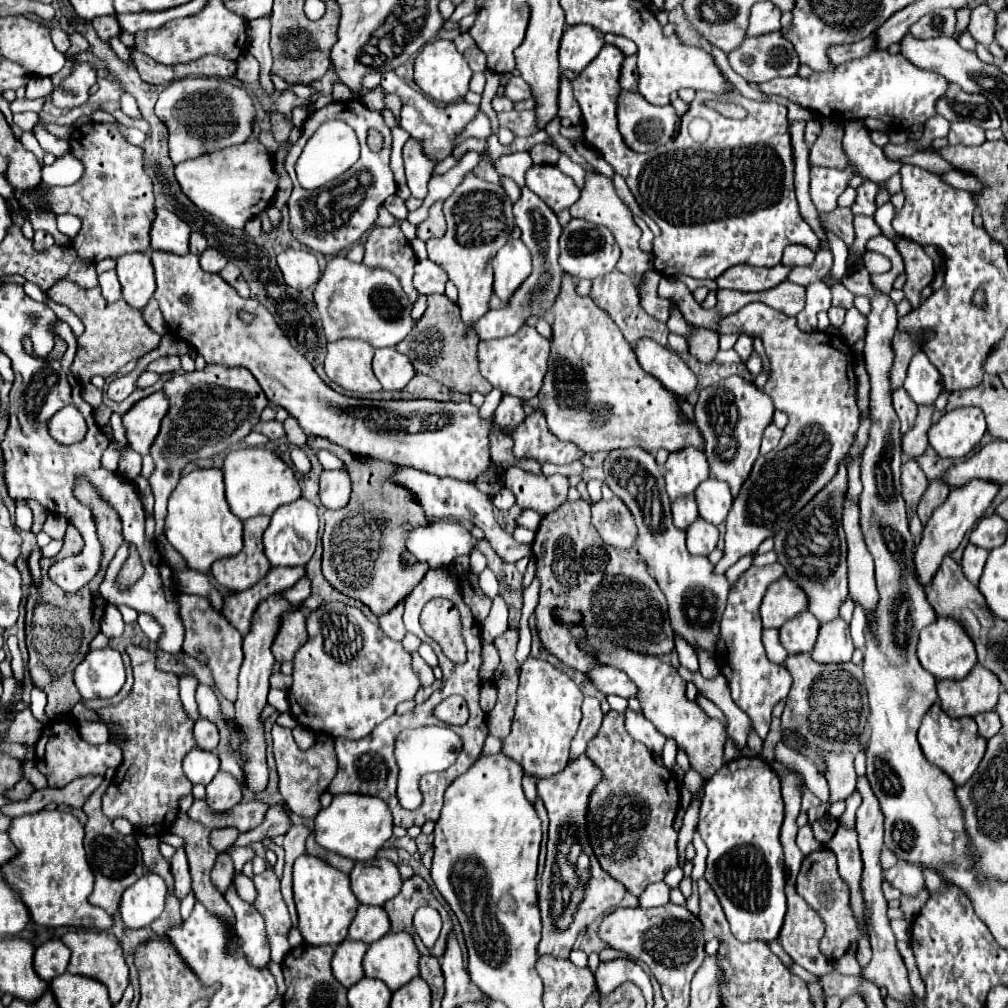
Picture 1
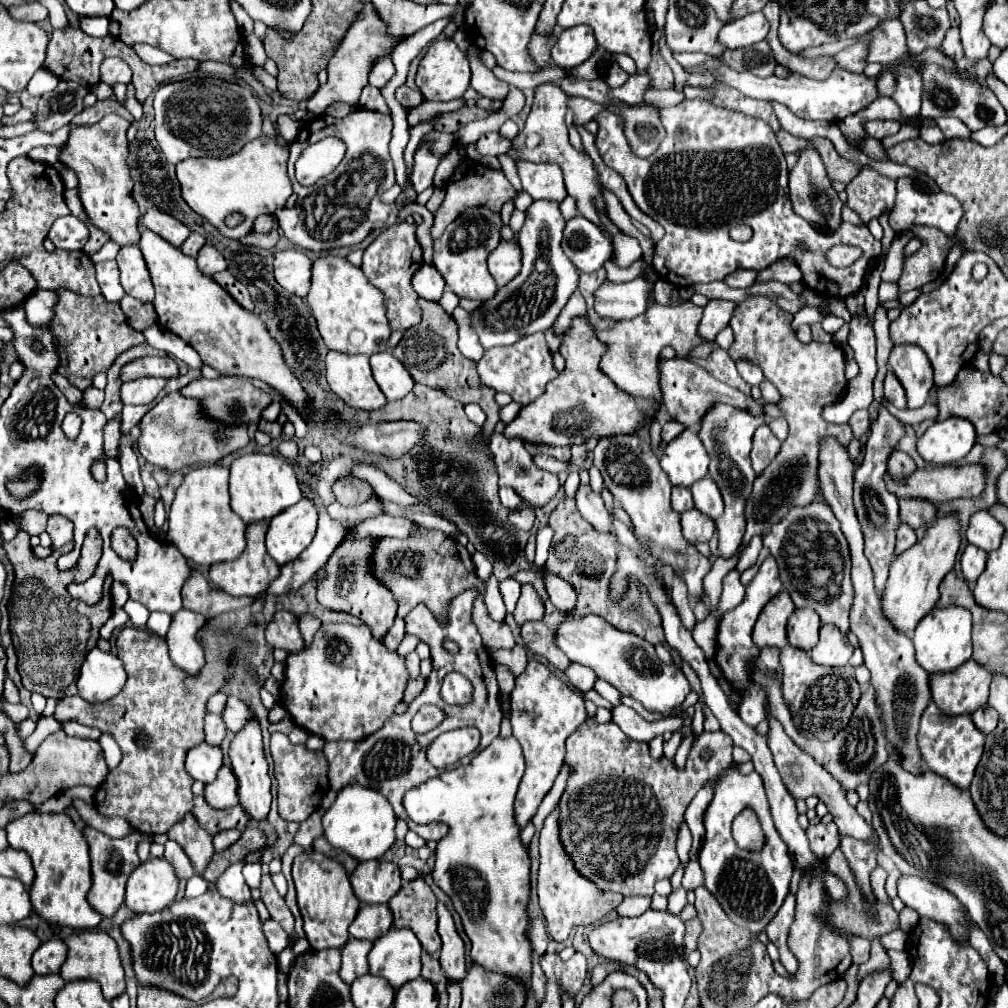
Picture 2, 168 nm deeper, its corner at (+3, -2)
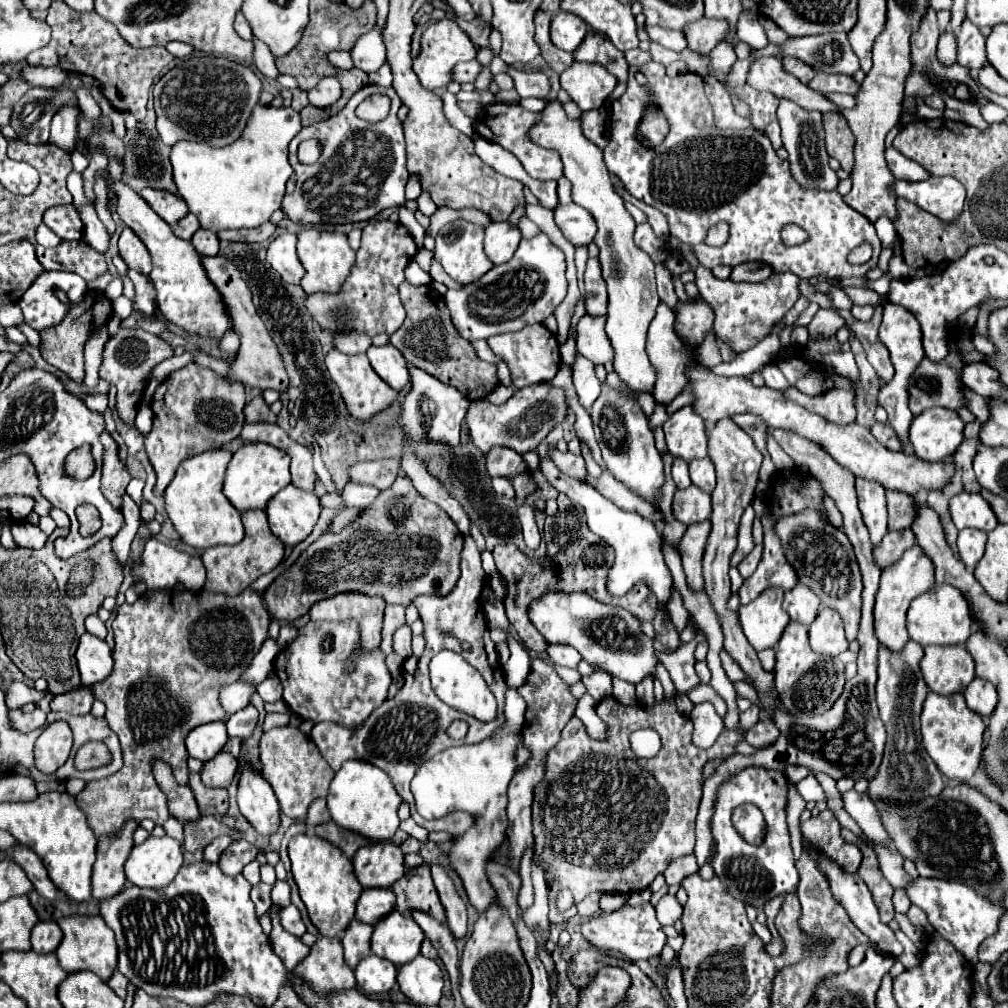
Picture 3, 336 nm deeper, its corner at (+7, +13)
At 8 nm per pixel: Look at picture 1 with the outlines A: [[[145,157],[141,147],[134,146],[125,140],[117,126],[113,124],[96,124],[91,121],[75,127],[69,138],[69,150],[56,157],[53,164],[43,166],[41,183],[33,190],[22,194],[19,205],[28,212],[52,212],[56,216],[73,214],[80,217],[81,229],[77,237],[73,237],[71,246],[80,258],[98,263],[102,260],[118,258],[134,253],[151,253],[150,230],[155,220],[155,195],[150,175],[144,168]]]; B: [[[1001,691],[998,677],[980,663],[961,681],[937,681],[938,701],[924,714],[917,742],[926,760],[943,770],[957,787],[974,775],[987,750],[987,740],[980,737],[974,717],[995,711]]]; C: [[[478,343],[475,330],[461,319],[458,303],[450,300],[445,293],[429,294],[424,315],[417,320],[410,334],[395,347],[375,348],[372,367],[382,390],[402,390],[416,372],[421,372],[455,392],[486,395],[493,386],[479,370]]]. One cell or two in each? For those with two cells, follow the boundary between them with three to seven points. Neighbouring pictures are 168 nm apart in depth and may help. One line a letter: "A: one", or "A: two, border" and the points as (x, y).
A: two, border (70, 148), (70, 151), (82, 162), (82, 175), (74, 183), (64, 186), (42, 182)
B: two, border (938, 700), (938, 704), (950, 716), (969, 716), (973, 718)
C: two, border (394, 347), (408, 358), (416, 371)

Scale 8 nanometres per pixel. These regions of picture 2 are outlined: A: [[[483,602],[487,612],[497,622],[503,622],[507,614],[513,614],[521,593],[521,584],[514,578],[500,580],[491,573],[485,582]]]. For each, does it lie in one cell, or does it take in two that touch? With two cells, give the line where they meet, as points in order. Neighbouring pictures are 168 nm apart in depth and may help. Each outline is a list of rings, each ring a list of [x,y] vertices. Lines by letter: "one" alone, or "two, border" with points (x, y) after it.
A: two, border (499, 581), (497, 589), (502, 597), (506, 614)

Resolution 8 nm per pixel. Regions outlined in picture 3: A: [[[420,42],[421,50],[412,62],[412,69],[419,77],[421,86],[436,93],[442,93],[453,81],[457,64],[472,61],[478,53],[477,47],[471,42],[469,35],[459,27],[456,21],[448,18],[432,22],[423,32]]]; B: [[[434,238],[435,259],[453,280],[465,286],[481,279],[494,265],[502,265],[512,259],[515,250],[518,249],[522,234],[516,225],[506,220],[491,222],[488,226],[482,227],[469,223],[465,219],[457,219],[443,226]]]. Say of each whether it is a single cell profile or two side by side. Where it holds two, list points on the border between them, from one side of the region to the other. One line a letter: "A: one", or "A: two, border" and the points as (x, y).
A: one
B: two, border (484, 227), (483, 252), (494, 264)

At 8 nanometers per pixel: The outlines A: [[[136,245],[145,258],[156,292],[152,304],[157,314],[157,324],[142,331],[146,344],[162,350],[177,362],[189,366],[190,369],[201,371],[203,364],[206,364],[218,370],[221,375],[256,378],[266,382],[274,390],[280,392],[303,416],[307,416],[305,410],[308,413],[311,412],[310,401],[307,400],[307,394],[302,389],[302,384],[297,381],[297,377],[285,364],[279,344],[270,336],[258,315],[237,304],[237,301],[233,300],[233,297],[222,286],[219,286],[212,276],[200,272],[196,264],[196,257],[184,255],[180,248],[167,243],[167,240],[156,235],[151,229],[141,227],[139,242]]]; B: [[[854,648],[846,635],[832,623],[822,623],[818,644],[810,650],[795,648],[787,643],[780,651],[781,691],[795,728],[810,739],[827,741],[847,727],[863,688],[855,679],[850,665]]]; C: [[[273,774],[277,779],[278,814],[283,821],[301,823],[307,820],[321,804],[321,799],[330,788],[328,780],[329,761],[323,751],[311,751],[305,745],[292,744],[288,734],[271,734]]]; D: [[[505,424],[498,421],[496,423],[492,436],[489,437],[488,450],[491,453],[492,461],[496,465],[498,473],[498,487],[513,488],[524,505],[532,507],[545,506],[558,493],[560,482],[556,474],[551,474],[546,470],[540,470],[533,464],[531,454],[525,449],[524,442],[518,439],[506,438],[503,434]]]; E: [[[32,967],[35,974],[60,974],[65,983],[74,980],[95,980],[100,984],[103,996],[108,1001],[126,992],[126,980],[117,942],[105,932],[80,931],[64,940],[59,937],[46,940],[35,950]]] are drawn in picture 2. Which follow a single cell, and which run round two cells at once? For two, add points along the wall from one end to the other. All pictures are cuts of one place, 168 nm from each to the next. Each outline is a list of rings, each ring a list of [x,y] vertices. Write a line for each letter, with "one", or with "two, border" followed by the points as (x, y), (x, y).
A: two, border (157, 324), (172, 331), (186, 341), (196, 351), (203, 363)
B: two, border (810, 653), (809, 656), (821, 665), (847, 665)
C: one
D: one
E: two, border (64, 940), (67, 953), (59, 968), (60, 973)

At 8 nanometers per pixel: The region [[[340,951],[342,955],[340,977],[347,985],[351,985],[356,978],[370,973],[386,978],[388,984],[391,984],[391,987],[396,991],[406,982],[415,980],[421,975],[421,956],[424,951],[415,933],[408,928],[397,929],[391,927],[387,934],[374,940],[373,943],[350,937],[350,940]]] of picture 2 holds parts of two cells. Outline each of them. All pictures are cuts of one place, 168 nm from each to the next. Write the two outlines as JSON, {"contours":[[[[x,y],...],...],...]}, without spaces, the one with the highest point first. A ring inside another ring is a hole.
{"contours":[[[[391,927],[372,944],[368,954],[370,974],[386,978],[395,991],[406,982],[419,978],[424,951],[411,930]]],[[[350,937],[347,944],[340,949],[342,955],[340,977],[347,985],[351,985],[356,978],[370,973],[368,954],[372,947],[370,941]]]]}

